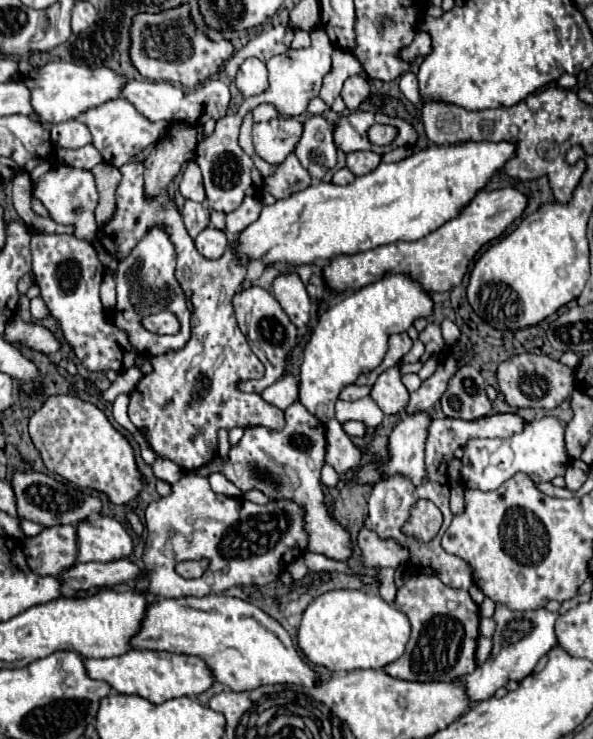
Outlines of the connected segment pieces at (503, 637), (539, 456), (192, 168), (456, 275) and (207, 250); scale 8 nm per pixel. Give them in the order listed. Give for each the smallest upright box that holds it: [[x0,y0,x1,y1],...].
[[463,604,557,702],[461,418,569,490],[179,160,205,202],[323,188,527,292],[195,226,229,258]]

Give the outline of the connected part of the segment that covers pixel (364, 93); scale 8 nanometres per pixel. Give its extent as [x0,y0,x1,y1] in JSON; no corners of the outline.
[341,76,371,112]

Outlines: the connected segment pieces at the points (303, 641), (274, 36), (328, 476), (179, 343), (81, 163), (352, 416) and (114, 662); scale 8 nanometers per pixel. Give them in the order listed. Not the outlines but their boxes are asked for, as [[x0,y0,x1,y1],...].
[[297,590,409,672],[225,24,295,78],[321,464,339,486],[115,226,191,358],[57,144,103,168],[335,396,383,428],[85,650,215,704]]

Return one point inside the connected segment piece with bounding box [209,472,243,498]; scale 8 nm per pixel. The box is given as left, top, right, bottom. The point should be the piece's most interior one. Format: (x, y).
(219, 483)

